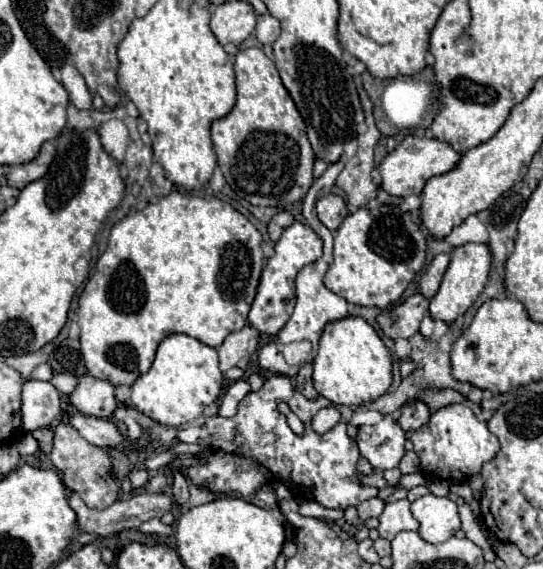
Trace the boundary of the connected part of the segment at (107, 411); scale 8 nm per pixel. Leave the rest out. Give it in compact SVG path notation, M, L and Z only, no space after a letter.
M83 375L77 379L75 389L65 395L65 403L83 415L111 419L119 407L125 407L115 395L115 385L105 379Z

